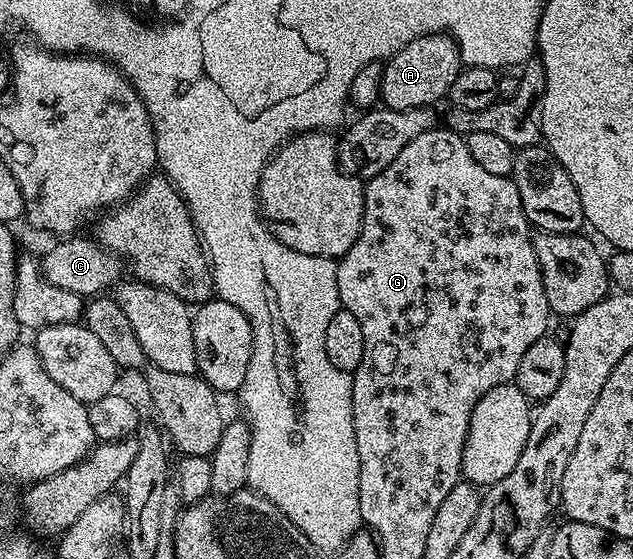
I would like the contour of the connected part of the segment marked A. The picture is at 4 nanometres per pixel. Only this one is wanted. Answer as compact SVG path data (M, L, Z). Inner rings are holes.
M429 34L406 44L400 52L387 58L382 68L380 102L388 109L431 107L440 98L445 99L456 76L462 69L463 60L459 48L449 34Z

